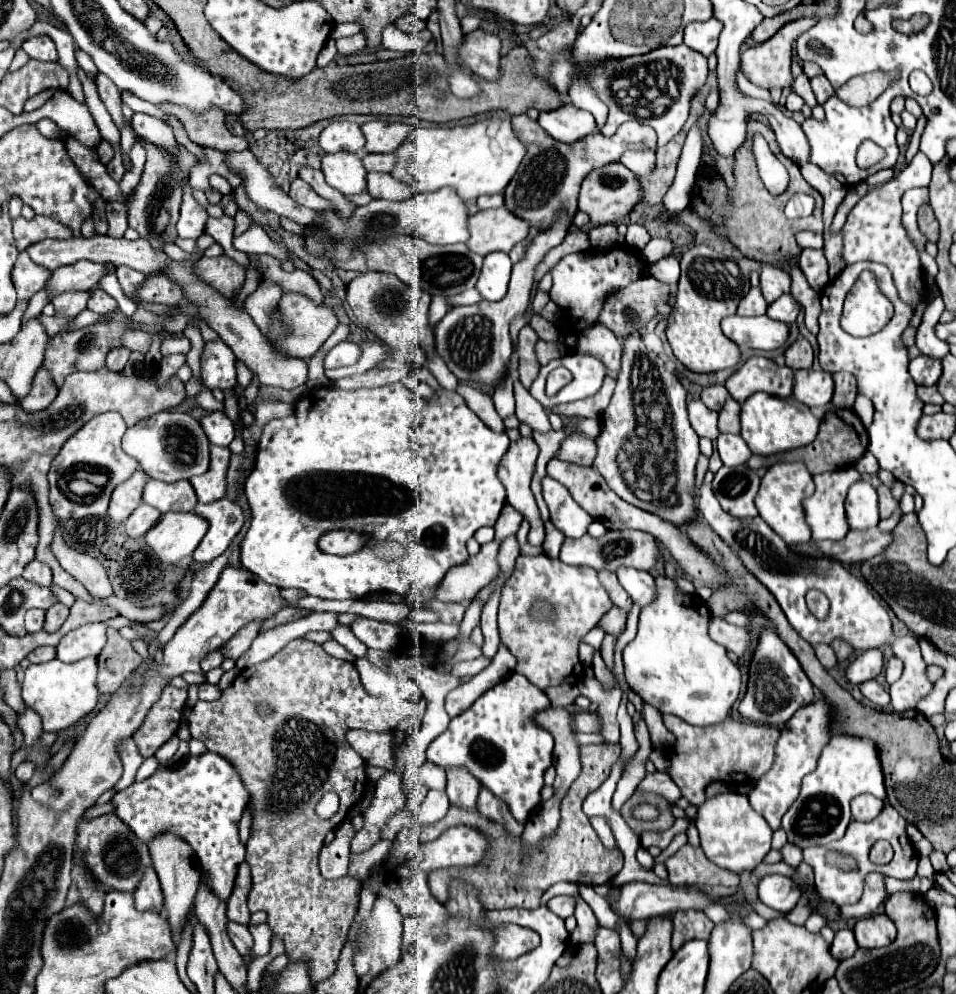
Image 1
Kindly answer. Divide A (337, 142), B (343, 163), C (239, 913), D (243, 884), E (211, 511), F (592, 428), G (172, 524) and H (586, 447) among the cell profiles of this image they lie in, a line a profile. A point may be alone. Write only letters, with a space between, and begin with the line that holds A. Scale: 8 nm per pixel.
A
B
C D
E
F
G
H

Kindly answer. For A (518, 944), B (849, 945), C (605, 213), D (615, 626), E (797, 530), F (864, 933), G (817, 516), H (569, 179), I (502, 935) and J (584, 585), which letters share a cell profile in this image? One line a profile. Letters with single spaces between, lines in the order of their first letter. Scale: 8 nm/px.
A I
B
C
D
E
F
G
H
J

